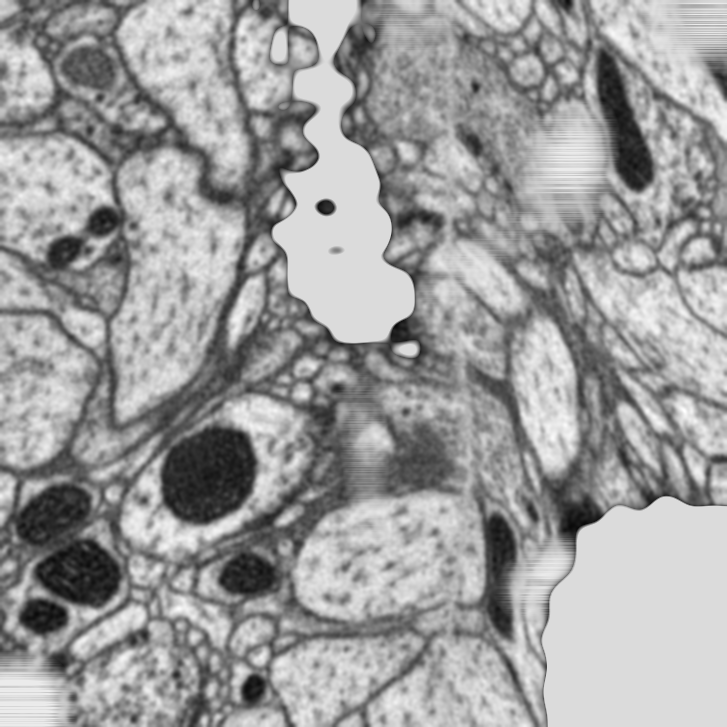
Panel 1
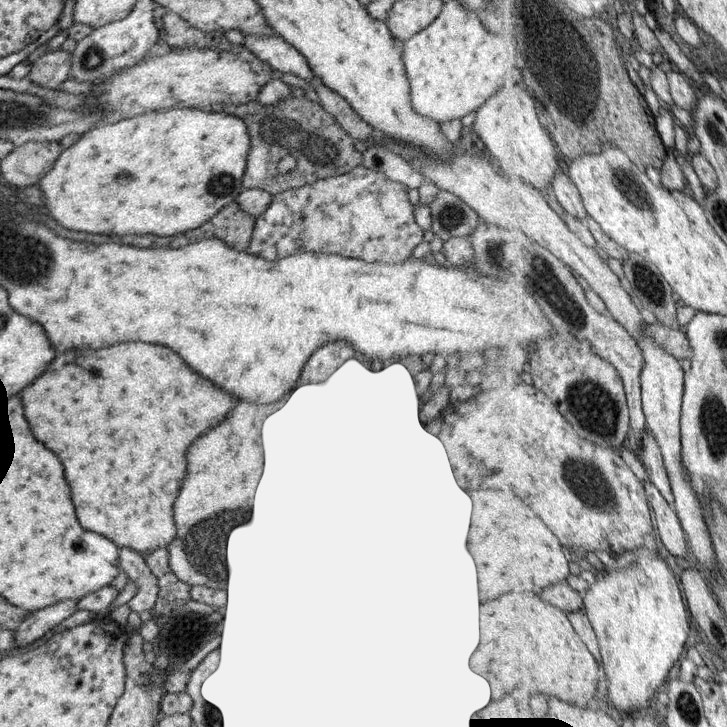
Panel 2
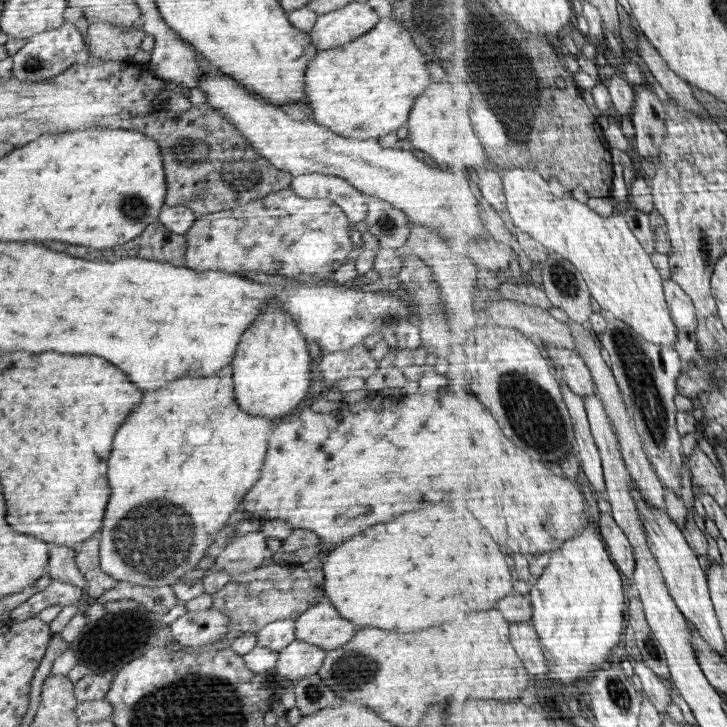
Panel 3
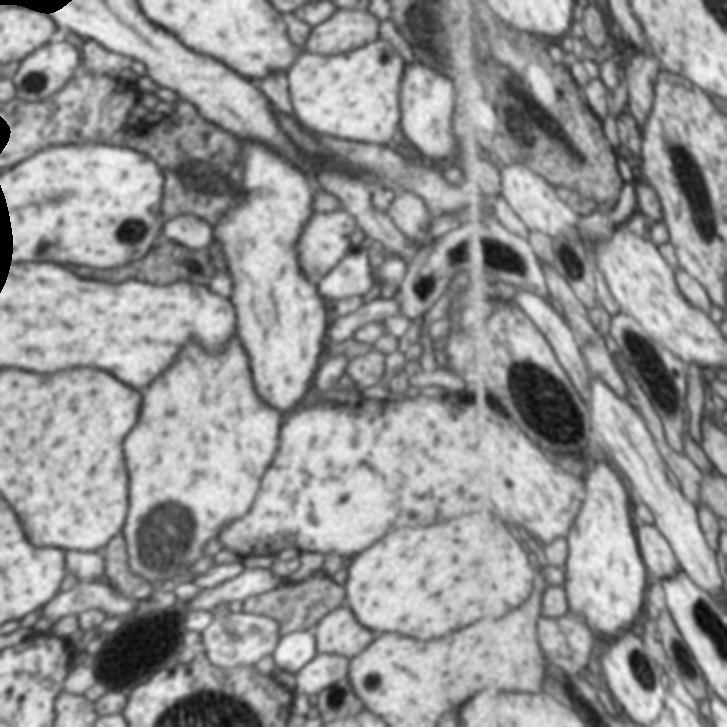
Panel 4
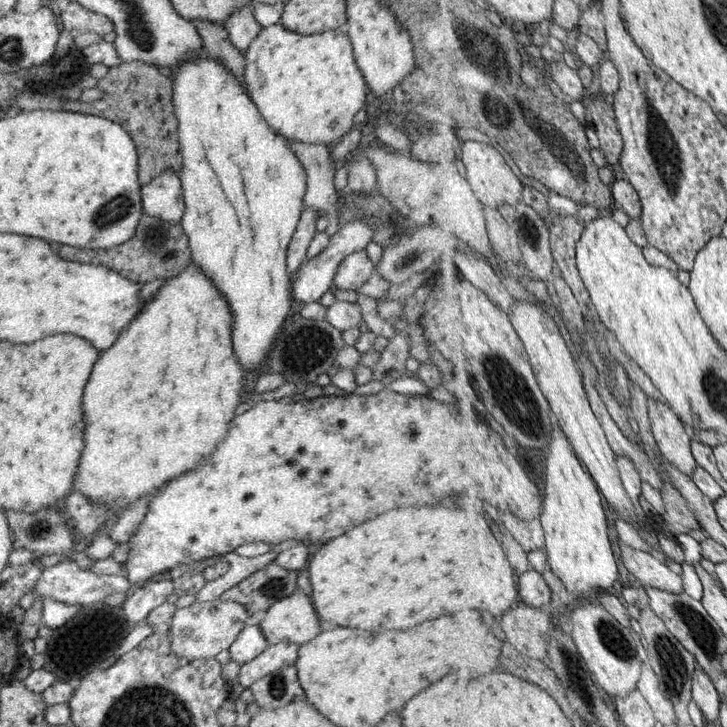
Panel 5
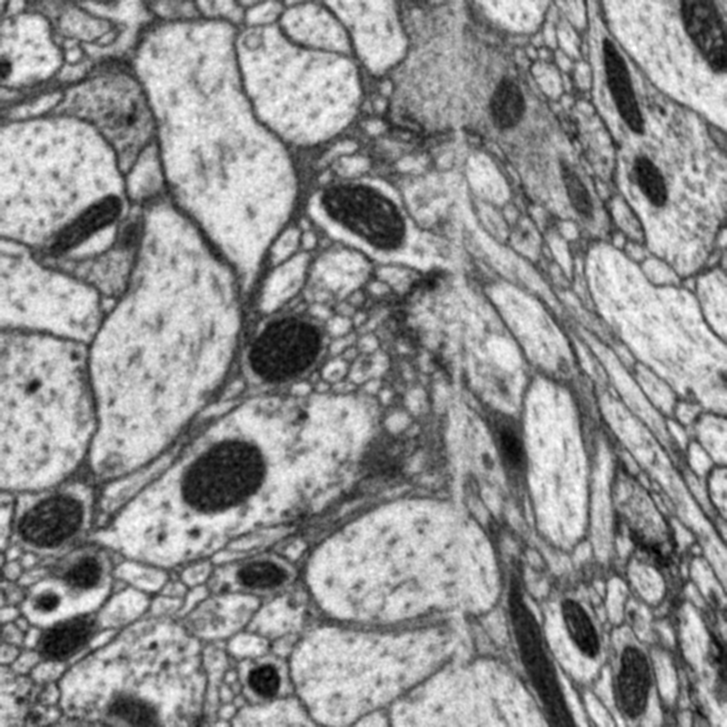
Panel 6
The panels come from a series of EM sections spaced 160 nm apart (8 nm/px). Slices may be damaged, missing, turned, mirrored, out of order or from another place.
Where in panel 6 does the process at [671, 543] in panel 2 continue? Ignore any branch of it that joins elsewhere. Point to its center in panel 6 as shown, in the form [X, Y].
[647, 581]

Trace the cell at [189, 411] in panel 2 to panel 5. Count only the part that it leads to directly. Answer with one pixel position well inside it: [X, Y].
[6, 415]

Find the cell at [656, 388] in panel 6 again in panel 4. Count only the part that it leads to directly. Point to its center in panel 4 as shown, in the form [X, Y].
[718, 445]

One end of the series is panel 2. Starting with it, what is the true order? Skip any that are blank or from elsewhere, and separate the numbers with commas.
2, 3, 4, 5, 6, 1

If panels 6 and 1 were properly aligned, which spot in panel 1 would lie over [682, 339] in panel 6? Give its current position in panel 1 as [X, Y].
[670, 327]

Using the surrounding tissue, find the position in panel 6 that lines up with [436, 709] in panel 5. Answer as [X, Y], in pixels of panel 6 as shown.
[435, 706]

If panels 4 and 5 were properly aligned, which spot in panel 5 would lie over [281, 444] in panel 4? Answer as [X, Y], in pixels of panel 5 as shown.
[256, 435]

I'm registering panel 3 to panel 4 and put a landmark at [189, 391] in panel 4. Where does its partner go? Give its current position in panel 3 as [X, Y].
[167, 374]

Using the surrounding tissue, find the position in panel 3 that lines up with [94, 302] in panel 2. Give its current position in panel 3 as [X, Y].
[39, 313]

